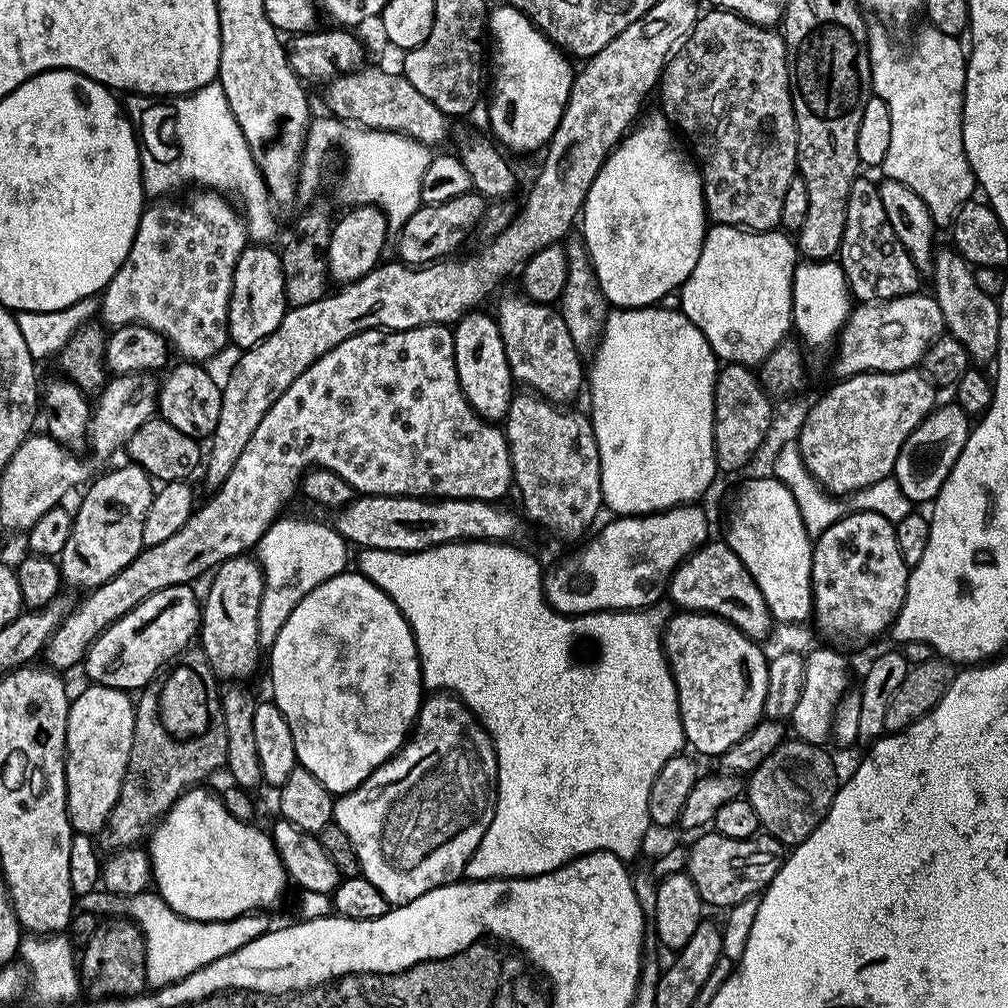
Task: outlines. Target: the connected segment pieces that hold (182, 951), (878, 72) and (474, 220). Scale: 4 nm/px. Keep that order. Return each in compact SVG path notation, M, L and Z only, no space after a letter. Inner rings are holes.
M97 888L89 895L78 896L74 906L77 911L92 913L96 917L127 917L133 924L137 924L144 935L147 987L152 990L178 983L182 978L218 962L218 958L234 954L266 931L263 915L260 914L239 916L233 920L191 920L180 916L155 890L140 892L136 896L124 896ZM106 899L112 907L106 907Z
M883 23L872 24L868 30L868 53L870 54L870 70L872 71L872 91L890 110L890 146L886 150L886 158L882 165L883 175L889 179L902 182L903 185L909 186L919 197L926 202L927 208L931 212L932 221L937 227L947 227L958 209L966 201L970 200L976 192L976 179L973 174L970 162L964 153L964 87L966 86L966 70L968 62L966 59L966 48L960 45L961 41L950 34L942 34L942 30L931 26L924 26L924 29L917 34L912 40L912 49L909 52L903 52L894 41L888 37L889 29Z
M474 190L449 202L419 205L413 209L400 233L397 233L399 261L412 267L421 267L447 257L450 250L458 247L471 231L473 233L479 227L486 208L485 197Z

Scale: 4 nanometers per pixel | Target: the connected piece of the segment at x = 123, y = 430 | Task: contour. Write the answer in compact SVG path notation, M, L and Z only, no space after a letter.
M137 374L134 376L113 375L105 383L98 393L98 399L90 412L88 422L88 434L86 437L87 447L92 447L92 452L98 459L104 460L107 456L112 456L116 451L123 449L127 445L128 439L135 434L144 423L153 419L154 413L158 408L158 380L152 374Z

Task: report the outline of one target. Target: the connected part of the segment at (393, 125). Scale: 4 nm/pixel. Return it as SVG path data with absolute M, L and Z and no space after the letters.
M361 66L344 76L335 76L327 81L324 104L337 120L343 120L363 129L376 128L379 132L397 132L417 140L419 144L435 146L448 136L449 117L445 116L430 98L422 98L414 86L410 86L407 75L387 72L384 68Z

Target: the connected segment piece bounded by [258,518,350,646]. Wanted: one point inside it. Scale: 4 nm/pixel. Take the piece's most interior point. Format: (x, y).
(296, 556)

